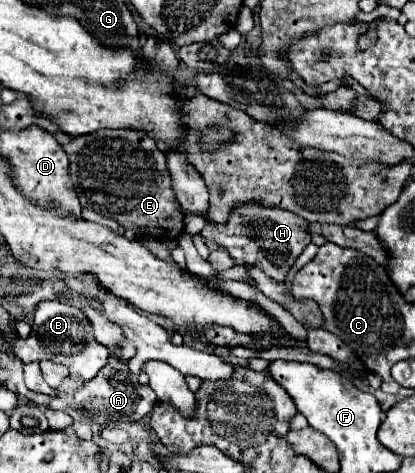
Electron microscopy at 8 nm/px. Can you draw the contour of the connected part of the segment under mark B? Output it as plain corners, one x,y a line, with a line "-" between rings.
42,301
42,303
38,303
36,315
34,315
32,333
30,333
28,339
20,339
18,341
16,357
22,363
32,363
32,361
40,363
44,359
60,363
60,365
68,367
68,371
70,371
68,377
72,381
76,381
76,383
92,381
94,375
110,359
108,349
104,345
100,345
92,337
92,325
90,325
88,317
78,307
72,307
72,305
66,305
66,303
58,303
58,301

